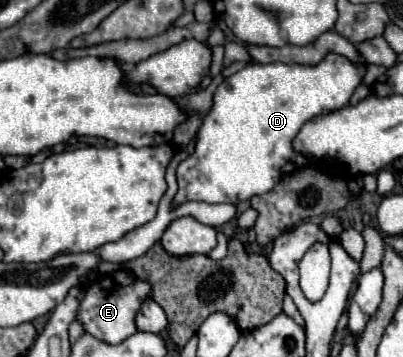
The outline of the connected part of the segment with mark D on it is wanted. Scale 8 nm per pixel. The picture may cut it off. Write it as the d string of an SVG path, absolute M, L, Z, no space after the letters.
M326 53L316 65L254 63L224 79L214 93L214 105L210 113L206 113L202 121L194 153L178 165L178 193L174 201L186 203L186 199L194 199L204 203L238 203L270 191L282 179L282 175L292 173L296 167L308 163L292 149L292 139L296 137L298 129L308 119L324 111L334 111L348 105L354 89L362 83L364 73L366 63L352 63L342 55Z

